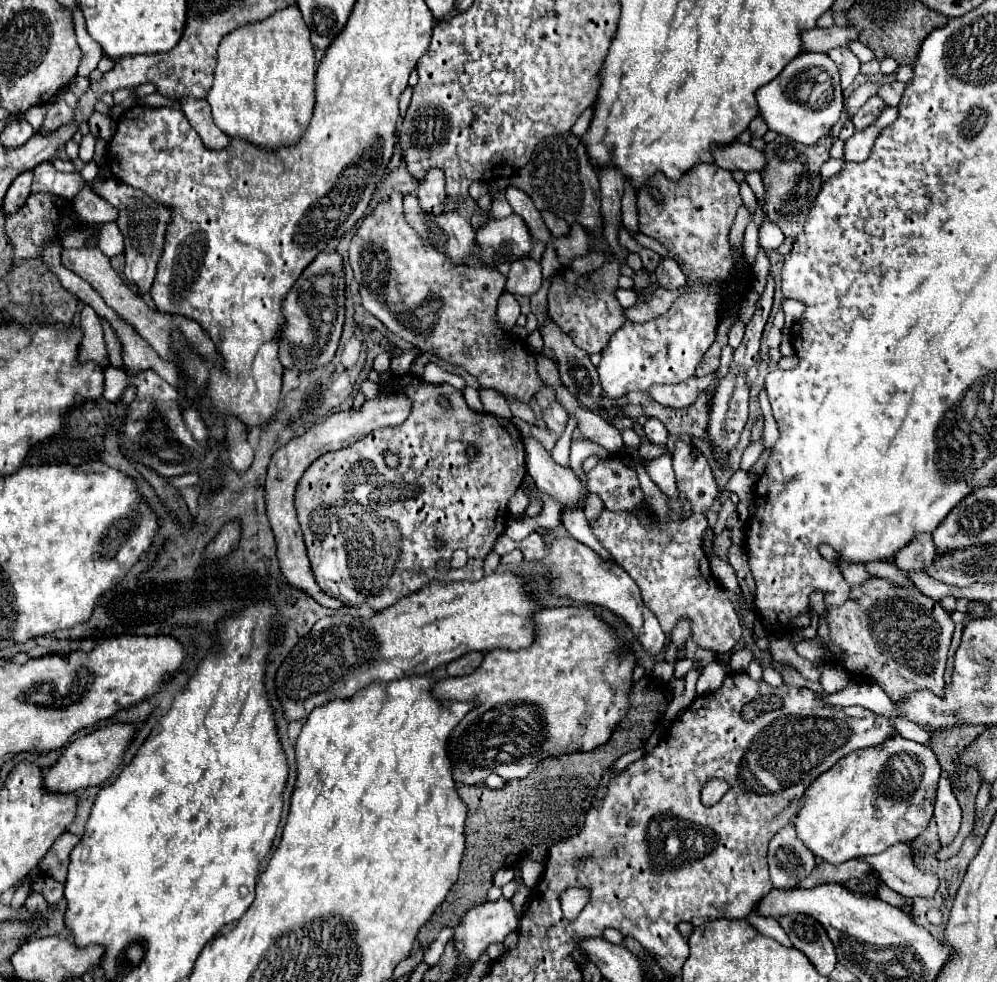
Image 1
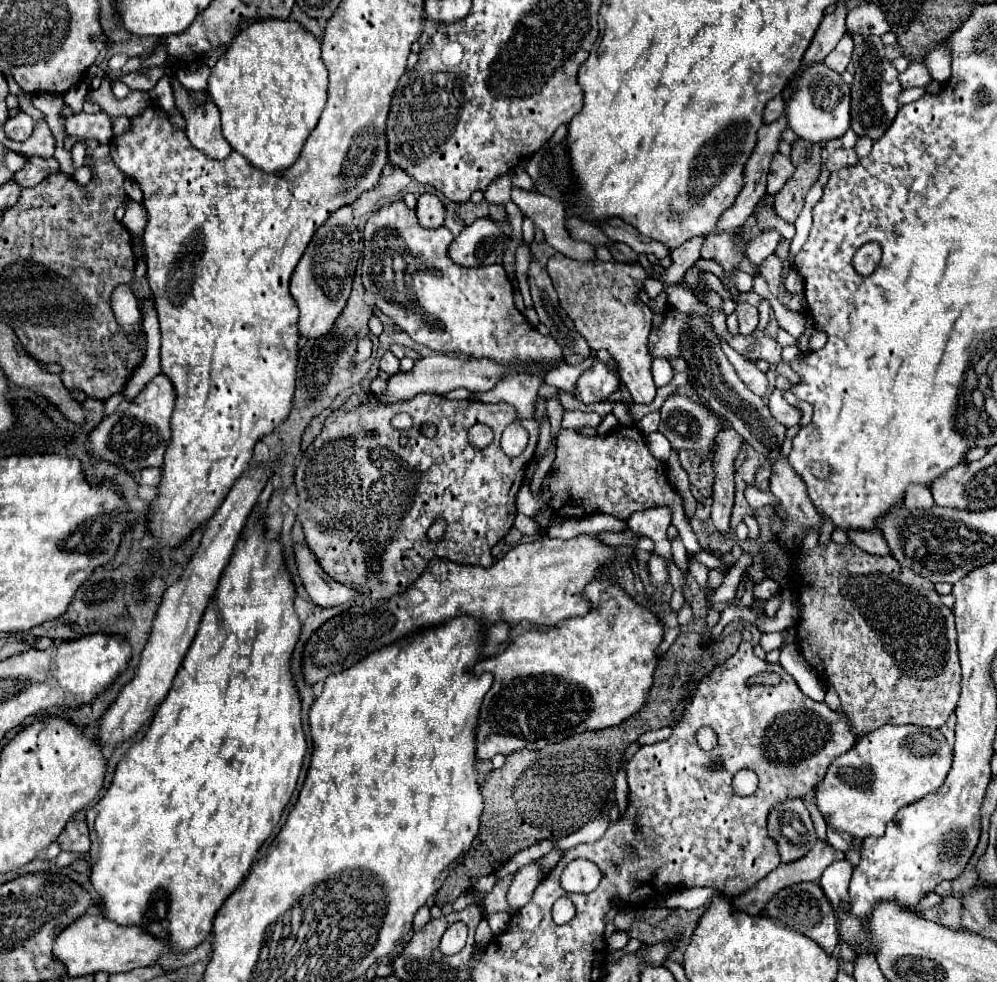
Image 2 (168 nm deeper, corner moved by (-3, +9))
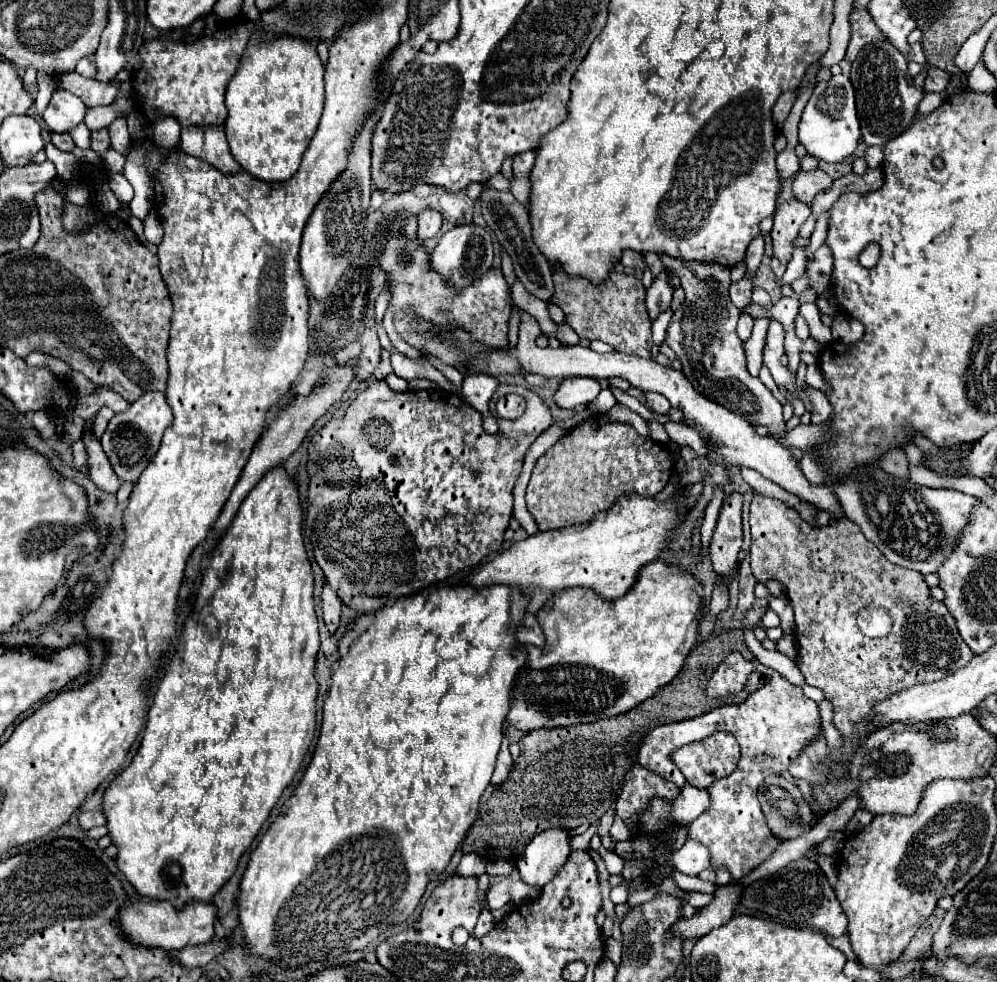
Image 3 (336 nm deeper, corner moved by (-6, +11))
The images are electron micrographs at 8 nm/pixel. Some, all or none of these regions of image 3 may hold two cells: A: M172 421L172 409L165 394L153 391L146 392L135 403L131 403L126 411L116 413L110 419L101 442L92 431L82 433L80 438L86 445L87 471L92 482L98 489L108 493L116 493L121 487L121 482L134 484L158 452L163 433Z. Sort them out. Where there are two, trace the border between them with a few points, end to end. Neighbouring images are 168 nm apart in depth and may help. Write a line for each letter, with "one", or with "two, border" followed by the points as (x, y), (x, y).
A: two, border (101, 442), (101, 448), (109, 460), (111, 469), (121, 481)

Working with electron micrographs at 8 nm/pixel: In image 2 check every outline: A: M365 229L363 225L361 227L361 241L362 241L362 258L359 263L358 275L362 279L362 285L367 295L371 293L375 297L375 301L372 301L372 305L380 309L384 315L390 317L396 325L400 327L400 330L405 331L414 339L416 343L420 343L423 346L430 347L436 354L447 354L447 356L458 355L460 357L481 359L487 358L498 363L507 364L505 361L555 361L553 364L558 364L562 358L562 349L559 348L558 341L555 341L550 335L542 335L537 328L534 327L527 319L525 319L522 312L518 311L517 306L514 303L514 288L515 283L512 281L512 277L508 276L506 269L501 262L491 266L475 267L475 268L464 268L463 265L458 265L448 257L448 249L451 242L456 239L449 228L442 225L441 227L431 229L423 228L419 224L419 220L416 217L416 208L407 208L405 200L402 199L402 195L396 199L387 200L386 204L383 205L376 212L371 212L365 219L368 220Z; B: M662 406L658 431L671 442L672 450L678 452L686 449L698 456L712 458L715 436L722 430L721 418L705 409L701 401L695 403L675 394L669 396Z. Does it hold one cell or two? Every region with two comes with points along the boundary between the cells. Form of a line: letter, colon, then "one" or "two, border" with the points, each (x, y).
A: one
B: one

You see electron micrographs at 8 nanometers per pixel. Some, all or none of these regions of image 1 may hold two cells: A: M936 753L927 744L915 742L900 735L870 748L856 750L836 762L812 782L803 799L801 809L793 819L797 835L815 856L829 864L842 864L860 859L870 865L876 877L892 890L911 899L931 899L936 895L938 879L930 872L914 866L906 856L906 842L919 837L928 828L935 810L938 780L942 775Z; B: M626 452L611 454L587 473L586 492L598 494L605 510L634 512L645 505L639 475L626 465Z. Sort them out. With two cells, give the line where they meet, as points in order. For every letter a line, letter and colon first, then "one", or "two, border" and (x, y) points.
A: two, border (903, 844), (895, 844), (877, 854), (864, 854), (858, 858)
B: one

